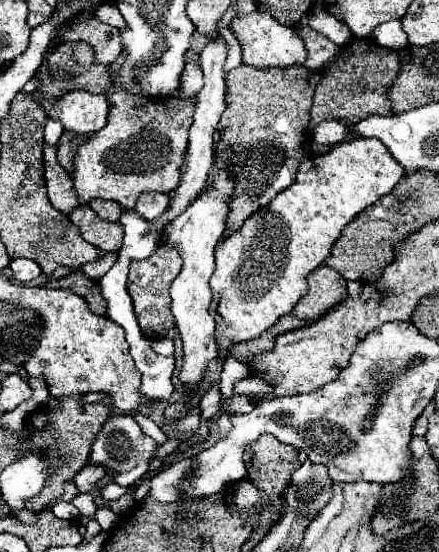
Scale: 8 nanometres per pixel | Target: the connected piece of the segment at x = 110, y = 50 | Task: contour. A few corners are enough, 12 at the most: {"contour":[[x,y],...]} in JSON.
{"contour":[[97,17],[73,21],[65,41],[89,43],[111,65],[123,51],[119,29]]}

